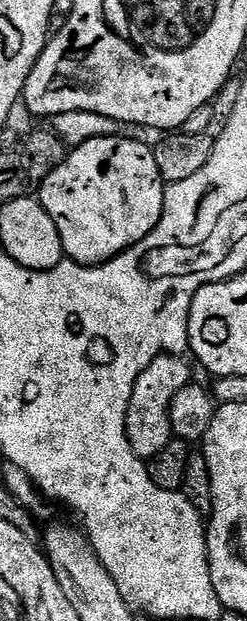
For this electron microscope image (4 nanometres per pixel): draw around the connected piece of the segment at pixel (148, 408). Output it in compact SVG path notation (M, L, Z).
M160 355L134 381L130 401L126 409L126 437L130 449L140 459L153 459L174 437L172 434L172 402L178 393L190 382L188 367L179 355Z

